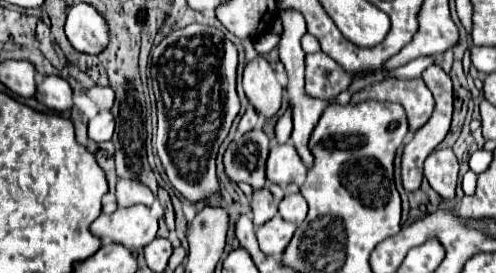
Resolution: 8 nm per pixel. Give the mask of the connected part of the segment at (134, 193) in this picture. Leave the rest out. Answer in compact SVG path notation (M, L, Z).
M120 179L116 185L116 203L118 203L118 207L132 207L132 205L150 207L154 203L154 195L140 181Z

